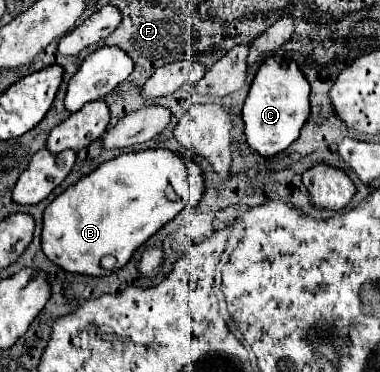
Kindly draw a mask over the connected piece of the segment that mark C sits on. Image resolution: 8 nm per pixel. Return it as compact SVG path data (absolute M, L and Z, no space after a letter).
M279 55L267 57L255 73L243 105L245 137L249 147L263 157L271 157L295 143L303 125L309 119L309 91L309 81L295 61Z

